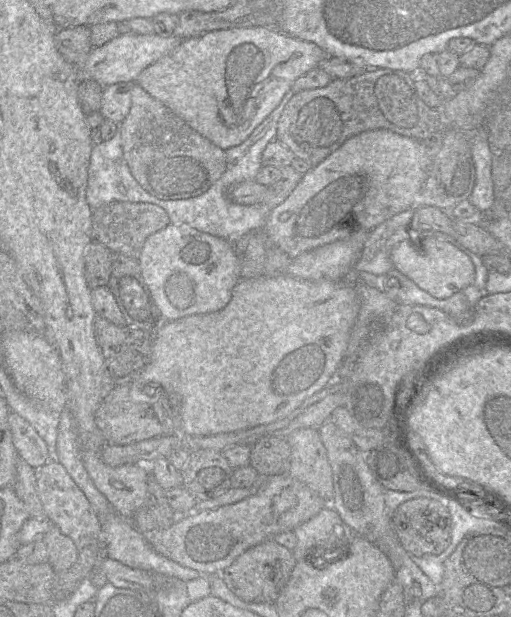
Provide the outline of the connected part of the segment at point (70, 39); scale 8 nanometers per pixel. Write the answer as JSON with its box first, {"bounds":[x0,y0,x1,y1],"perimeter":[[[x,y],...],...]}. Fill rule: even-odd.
{"bounds":[56,25,92,69],"perimeter":[[[79,25],[57,29],[56,45],[63,58],[80,69],[92,49],[90,26]]]}

